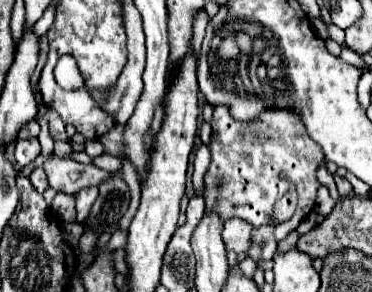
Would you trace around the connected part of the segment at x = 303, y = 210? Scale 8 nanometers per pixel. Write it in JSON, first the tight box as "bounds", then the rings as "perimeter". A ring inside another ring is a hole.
{"bounds":[205,106,325,240],"perimeter":[[[215,106],[213,118],[211,118],[211,128],[213,128],[211,144],[209,144],[211,166],[205,174],[205,206],[207,206],[207,210],[215,210],[223,220],[241,218],[241,220],[249,222],[251,226],[259,228],[261,224],[267,224],[271,220],[273,204],[275,204],[275,200],[279,200],[285,194],[287,180],[289,180],[297,186],[299,206],[297,206],[291,220],[287,220],[275,228],[275,238],[283,240],[313,210],[315,198],[317,198],[317,188],[319,188],[317,170],[325,162],[321,148],[305,132],[305,126],[301,122],[301,114],[297,114],[297,110],[293,110],[293,112],[265,110],[265,114],[261,114],[261,118],[257,118],[257,122],[235,122],[235,118],[229,114],[229,110],[225,110],[225,106]]]}

